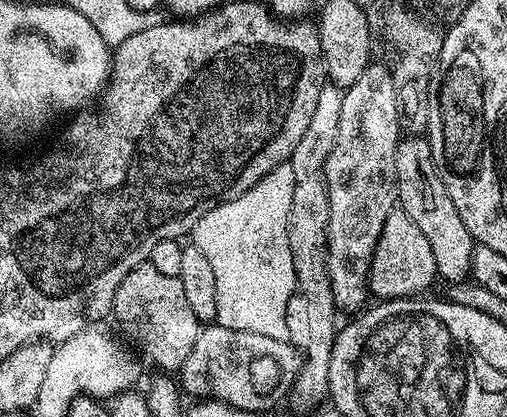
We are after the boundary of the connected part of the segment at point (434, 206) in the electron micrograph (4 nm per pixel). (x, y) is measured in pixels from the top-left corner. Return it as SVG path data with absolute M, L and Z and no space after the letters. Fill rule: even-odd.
M424 138L412 139L416 140L401 139L396 147L394 174L398 208L409 216L410 222L417 224L418 229L422 230L430 242L437 277L441 281L444 279L444 282L467 281L472 270L472 235L470 230L466 230L466 222L458 218L458 210L454 210L450 194L446 194L446 186L432 161L431 144Z

